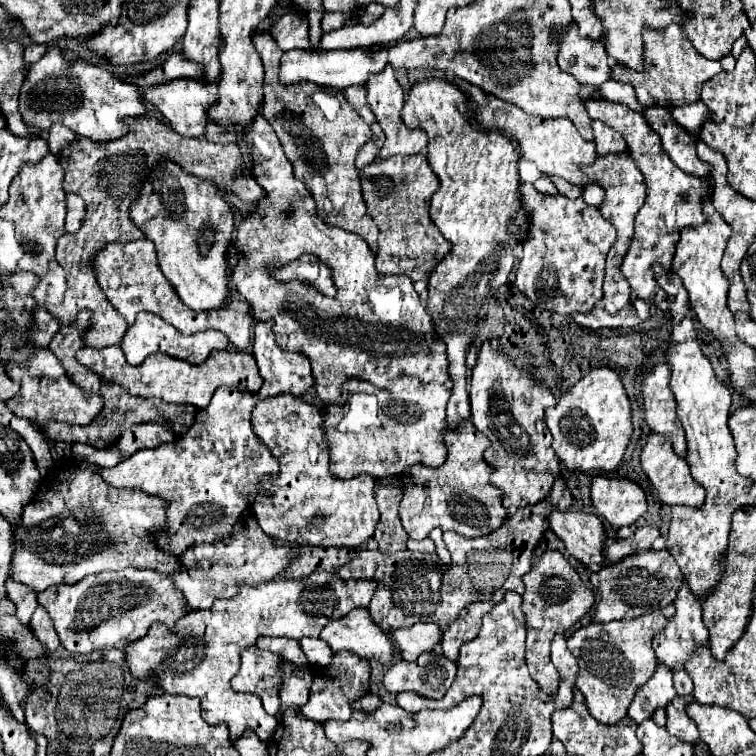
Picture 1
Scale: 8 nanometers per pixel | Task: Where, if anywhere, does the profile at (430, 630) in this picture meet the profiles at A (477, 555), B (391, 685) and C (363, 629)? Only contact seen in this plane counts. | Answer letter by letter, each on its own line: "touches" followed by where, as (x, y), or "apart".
A: touches (419, 622)
B: touches (416, 659)
C: touches (391, 641)

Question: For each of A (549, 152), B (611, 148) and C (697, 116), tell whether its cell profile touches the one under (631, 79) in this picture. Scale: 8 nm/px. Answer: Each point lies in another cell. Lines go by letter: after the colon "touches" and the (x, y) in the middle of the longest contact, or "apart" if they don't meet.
A: apart
B: apart
C: touches (685, 105)

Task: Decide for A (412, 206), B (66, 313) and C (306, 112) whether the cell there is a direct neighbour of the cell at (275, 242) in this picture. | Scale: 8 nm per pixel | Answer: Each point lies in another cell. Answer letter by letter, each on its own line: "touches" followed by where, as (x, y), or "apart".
A: touches (389, 274)
B: touches (262, 188)
C: touches (294, 173)

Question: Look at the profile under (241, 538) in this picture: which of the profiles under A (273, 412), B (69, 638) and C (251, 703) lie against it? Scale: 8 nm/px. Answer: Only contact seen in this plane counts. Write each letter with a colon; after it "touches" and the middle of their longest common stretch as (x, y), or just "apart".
A: touches (258, 524)
B: touches (179, 591)
C: touches (233, 594)

